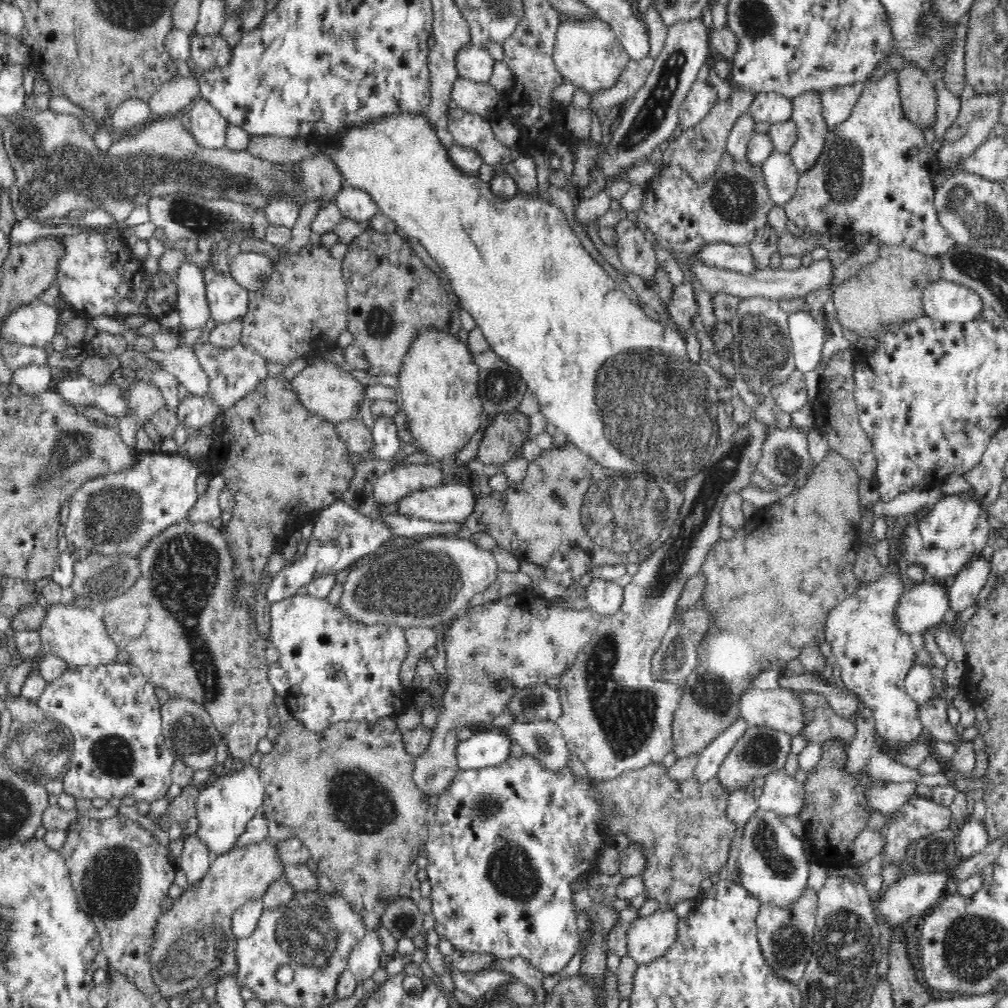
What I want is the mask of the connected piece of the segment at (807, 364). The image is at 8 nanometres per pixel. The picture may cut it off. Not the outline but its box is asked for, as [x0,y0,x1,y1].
[788,310,827,374]

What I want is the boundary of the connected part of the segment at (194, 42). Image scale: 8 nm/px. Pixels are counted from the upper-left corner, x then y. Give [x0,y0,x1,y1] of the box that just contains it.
[189,33,231,71]

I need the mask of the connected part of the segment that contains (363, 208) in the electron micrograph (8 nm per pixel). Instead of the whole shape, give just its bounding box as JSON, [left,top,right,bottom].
[334,184,379,222]

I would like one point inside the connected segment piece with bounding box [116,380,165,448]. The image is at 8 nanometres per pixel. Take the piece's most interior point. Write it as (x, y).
(145, 398)

